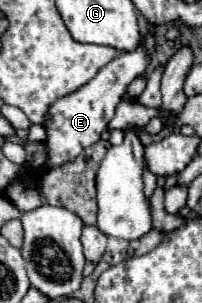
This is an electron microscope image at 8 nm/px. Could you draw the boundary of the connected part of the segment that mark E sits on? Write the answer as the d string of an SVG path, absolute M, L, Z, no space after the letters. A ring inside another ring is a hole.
M149 34L141 42L141 46L137 50L133 50L133 54L117 54L107 66L103 66L97 72L97 76L91 82L87 82L83 88L79 88L77 92L73 92L65 98L59 98L49 108L49 118L45 122L45 130L47 130L45 142L49 146L47 168L61 166L61 162L71 162L73 158L77 158L77 154L81 154L81 150L85 150L93 142L101 140L101 132L113 118L115 108L121 102L121 96L125 94L127 86L145 72L153 46L155 46L155 42L153 42L153 36Z

